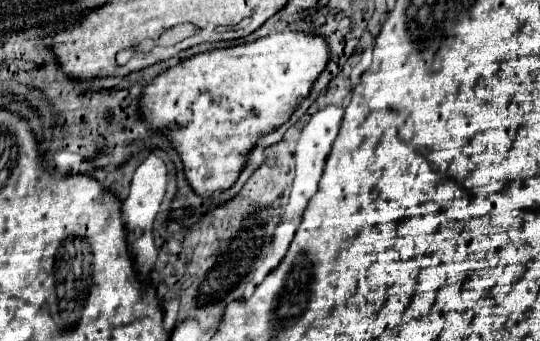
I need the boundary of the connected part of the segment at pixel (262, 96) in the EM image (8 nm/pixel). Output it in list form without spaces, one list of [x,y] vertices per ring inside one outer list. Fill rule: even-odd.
[[[276,32],[256,42],[196,54],[160,72],[142,90],[138,110],[146,124],[154,132],[164,134],[172,148],[180,154],[184,174],[192,190],[202,198],[210,198],[212,194],[234,186],[242,168],[246,166],[246,156],[254,150],[256,142],[288,122],[300,102],[308,98],[328,60],[330,48],[324,36],[316,36],[312,32]]]

